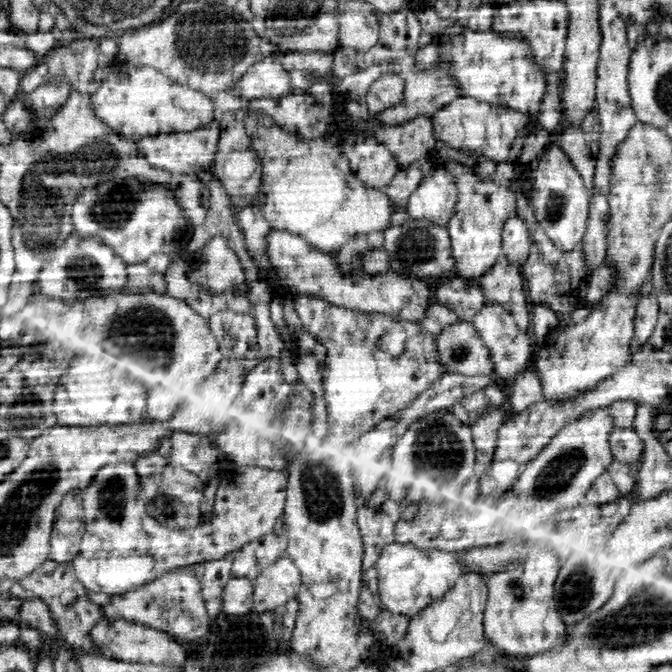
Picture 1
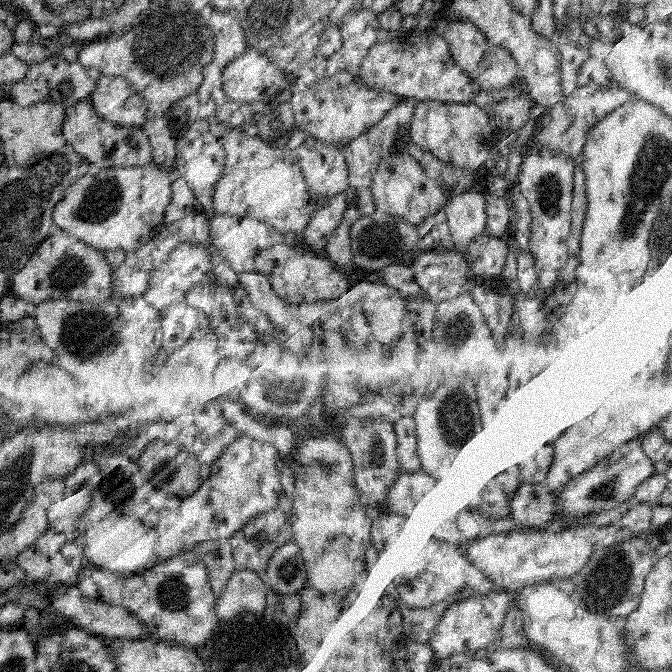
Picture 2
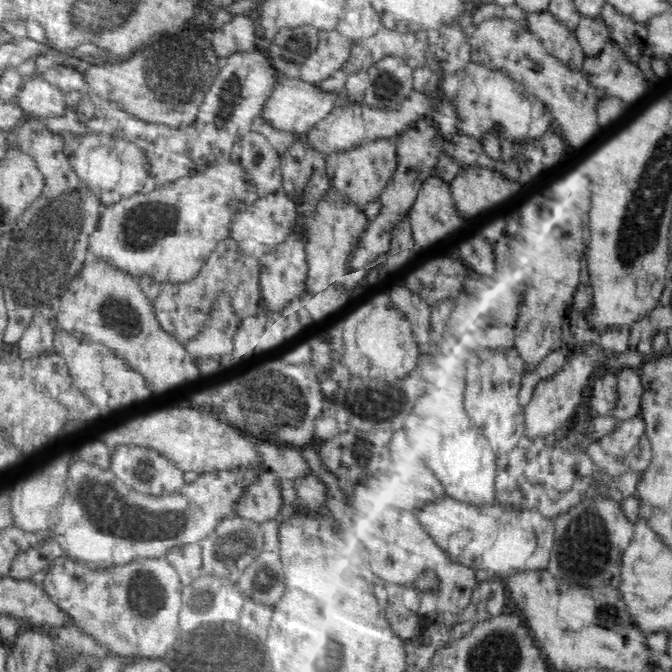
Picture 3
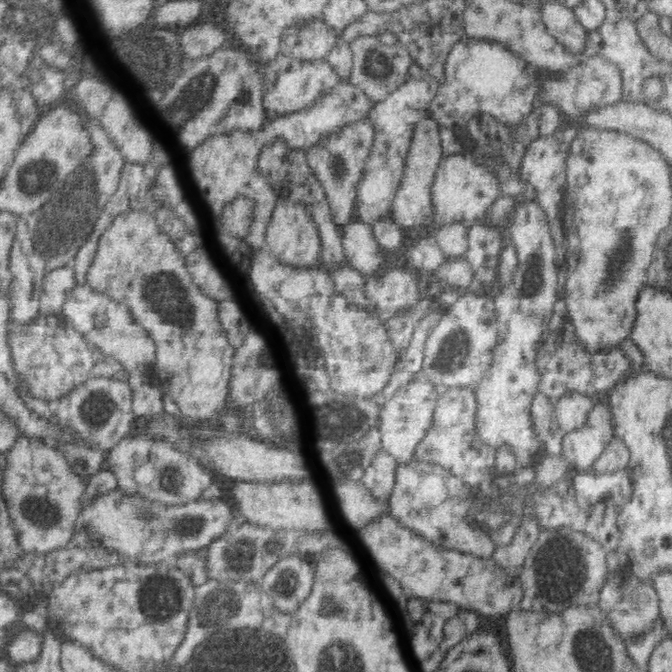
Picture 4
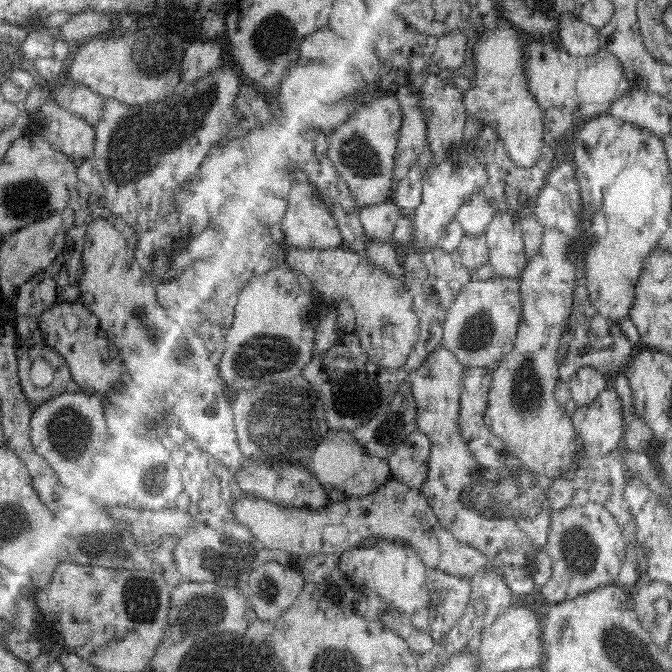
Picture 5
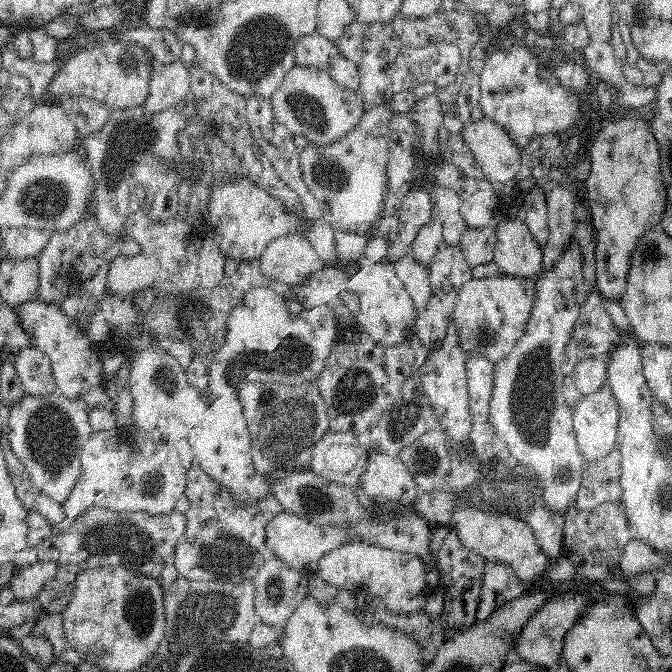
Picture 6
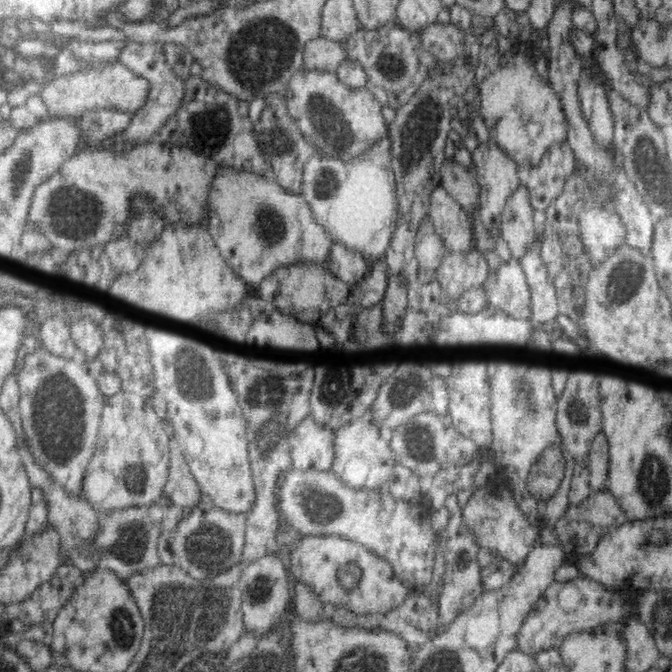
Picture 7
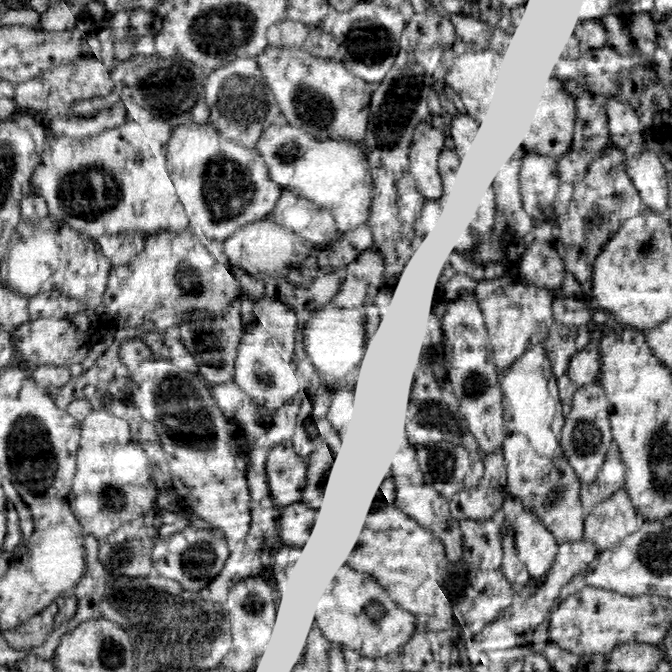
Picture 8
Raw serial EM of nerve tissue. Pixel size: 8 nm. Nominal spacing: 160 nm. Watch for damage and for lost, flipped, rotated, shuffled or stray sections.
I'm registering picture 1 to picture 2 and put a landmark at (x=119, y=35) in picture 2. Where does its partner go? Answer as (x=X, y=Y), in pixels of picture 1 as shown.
(x=144, y=30)

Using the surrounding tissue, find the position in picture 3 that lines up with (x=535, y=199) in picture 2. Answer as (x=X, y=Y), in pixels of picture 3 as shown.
(x=542, y=207)

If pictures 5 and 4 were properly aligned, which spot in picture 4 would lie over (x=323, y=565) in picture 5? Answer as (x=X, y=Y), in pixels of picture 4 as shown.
(x=342, y=561)

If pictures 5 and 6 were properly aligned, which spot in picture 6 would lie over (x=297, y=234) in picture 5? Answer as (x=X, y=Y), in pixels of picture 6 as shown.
(x=279, y=251)

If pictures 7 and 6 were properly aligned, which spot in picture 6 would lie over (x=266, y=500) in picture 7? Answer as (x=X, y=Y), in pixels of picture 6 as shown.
(x=277, y=504)

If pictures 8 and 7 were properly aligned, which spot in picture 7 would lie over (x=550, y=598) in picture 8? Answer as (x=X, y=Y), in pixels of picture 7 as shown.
(x=532, y=586)

